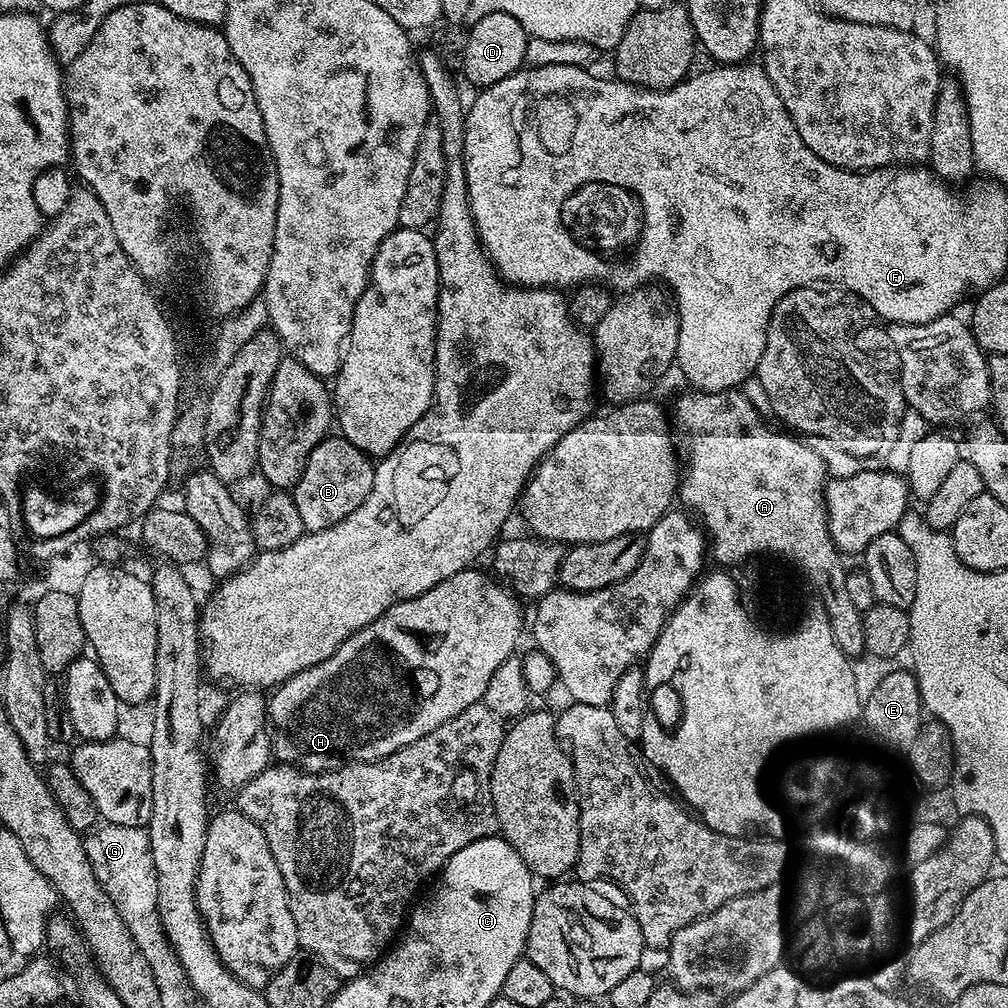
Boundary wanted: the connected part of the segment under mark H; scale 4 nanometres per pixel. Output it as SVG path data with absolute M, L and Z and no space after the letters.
M476 566L464 568L458 574L446 578L446 582L438 582L438 586L418 594L413 600L403 600L390 606L390 610L386 610L378 619L370 622L370 626L366 626L355 632L350 638L346 638L346 642L342 642L342 646L338 646L338 650L334 650L334 654L330 654L330 658L294 674L279 685L267 697L267 723L270 725L270 747L273 757L279 763L291 764L293 768L309 774L330 772L334 768L341 767L345 762L381 760L384 756L394 754L398 750L418 742L418 738L430 734L430 730L438 730L438 726L442 726L442 722L450 722L450 718L458 718L458 714L462 714L462 710L481 703L487 687L490 686L491 675L516 652L516 643L520 640L520 606L518 604L520 602L499 581L493 580L494 582L492 582L478 569L479 567Z

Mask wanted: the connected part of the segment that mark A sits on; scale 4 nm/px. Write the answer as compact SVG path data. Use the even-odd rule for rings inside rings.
M687 390L676 400L676 420L674 416L674 424L677 429L681 428L684 432L692 432L688 436L688 464L683 465L682 475L680 477L680 486L678 489L678 500L689 513L700 515L699 523L702 525L703 531L706 533L707 543L710 545L710 556L717 560L720 566L736 566L739 560L747 561L749 558L755 557L757 554L768 554L764 552L773 552L777 557L783 553L790 554L790 560L801 572L804 573L809 584L815 588L819 594L820 600L826 606L826 614L830 618L830 630L834 634L834 642L838 642L838 646L844 651L845 656L849 658L857 658L856 656L864 656L866 649L866 634L864 633L864 618L859 610L854 607L852 600L846 590L846 578L848 572L840 559L842 553L836 544L832 541L832 535L828 529L828 510L824 507L824 486L829 479L828 468L822 462L822 458L818 458L818 454L814 454L814 450L810 450L810 446L806 446L806 442L799 435L793 434L791 431L783 430L779 432L776 428L768 428L766 421L760 417L760 412L743 396L743 391L733 390L730 392L698 392L695 390Z

